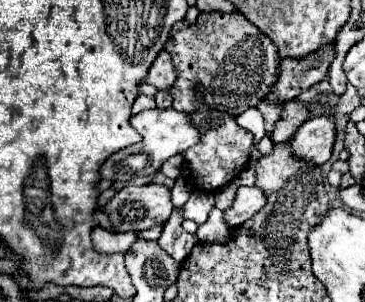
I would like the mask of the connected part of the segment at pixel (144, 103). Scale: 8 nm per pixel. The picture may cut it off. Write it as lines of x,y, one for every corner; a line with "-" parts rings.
139,95
133,103
133,113
141,113
141,111
147,111
147,109
153,109
155,107
155,99
153,97
147,97
147,95

